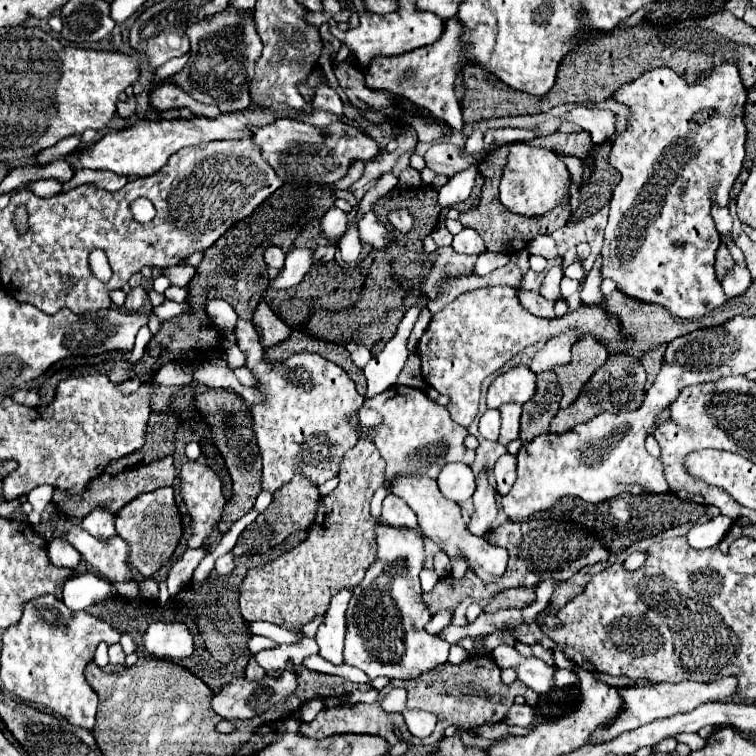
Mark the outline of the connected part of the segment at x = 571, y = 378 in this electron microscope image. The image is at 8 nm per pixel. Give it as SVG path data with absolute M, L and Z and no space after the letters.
M590 335L572 346L571 363L553 369L563 389L561 407L567 409L579 397L579 391L585 387L591 375L607 361L607 357L609 355L605 346Z

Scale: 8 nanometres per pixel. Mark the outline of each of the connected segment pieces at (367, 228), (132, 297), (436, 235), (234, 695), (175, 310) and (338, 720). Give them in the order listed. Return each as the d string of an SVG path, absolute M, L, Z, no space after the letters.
M373 211L367 212L361 218L361 221L358 221L357 225L359 237L361 237L363 243L369 243L369 245L373 245L377 249L383 249L393 241L393 237L385 231L385 227L379 223Z
M145 277L141 285L137 285L135 289L129 291L127 301L125 301L125 305L123 305L123 309L125 309L127 313L139 313L139 311L145 307L145 301L147 301L147 295L149 295L147 289L151 287L151 283L153 283L153 277Z
M443 221L438 222L436 229L431 233L431 237L435 239L435 243L439 247L445 247L445 245L451 245L453 243L453 235L449 233Z
M281 671L279 677L271 677L265 675L259 681L249 681L245 677L235 677L233 681L229 681L221 693L217 693L211 701L213 709L217 715L225 717L225 719L253 719L255 715L261 715L265 711L269 711L271 707L275 707L277 703L285 701L289 695L295 693L299 681L297 681L297 673L295 671Z
M165 301L163 305L155 307L153 313L155 315L165 315L165 319L171 319L173 315L183 315L183 313L191 313L191 305L189 303L177 303L177 301Z
M359 703L359 705L343 705L343 707L323 709L323 711L315 717L315 721L303 723L299 731L301 731L303 735L315 737L315 739L325 739L325 737L331 737L331 735L335 735L335 733L369 733L369 735L379 735L379 737L387 739L391 745L395 745L395 743L397 743L397 737L393 735L393 727L399 727L401 737L403 737L409 745L417 747L417 745L423 743L419 737L413 737L413 735L407 731L401 713L387 713L387 711L381 707L381 703L373 703L373 705L369 705L369 703Z

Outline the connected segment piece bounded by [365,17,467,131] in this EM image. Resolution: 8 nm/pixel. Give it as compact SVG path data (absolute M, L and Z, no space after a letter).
M451 17L451 19L445 19L445 29L441 39L437 39L429 47L419 47L415 51L409 51L397 57L383 57L383 59L377 57L375 63L371 63L371 67L367 69L365 81L371 89L385 89L385 91L407 97L415 105L421 105L427 111L431 111L435 117L443 119L455 131L463 131L461 105L453 91L457 69L463 63L467 63L467 43L463 41L463 23Z

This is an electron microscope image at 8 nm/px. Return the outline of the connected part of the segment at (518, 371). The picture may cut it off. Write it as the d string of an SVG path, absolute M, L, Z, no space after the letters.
M515 367L499 375L487 393L487 409L499 409L505 403L527 403L535 393L535 373L529 367Z

